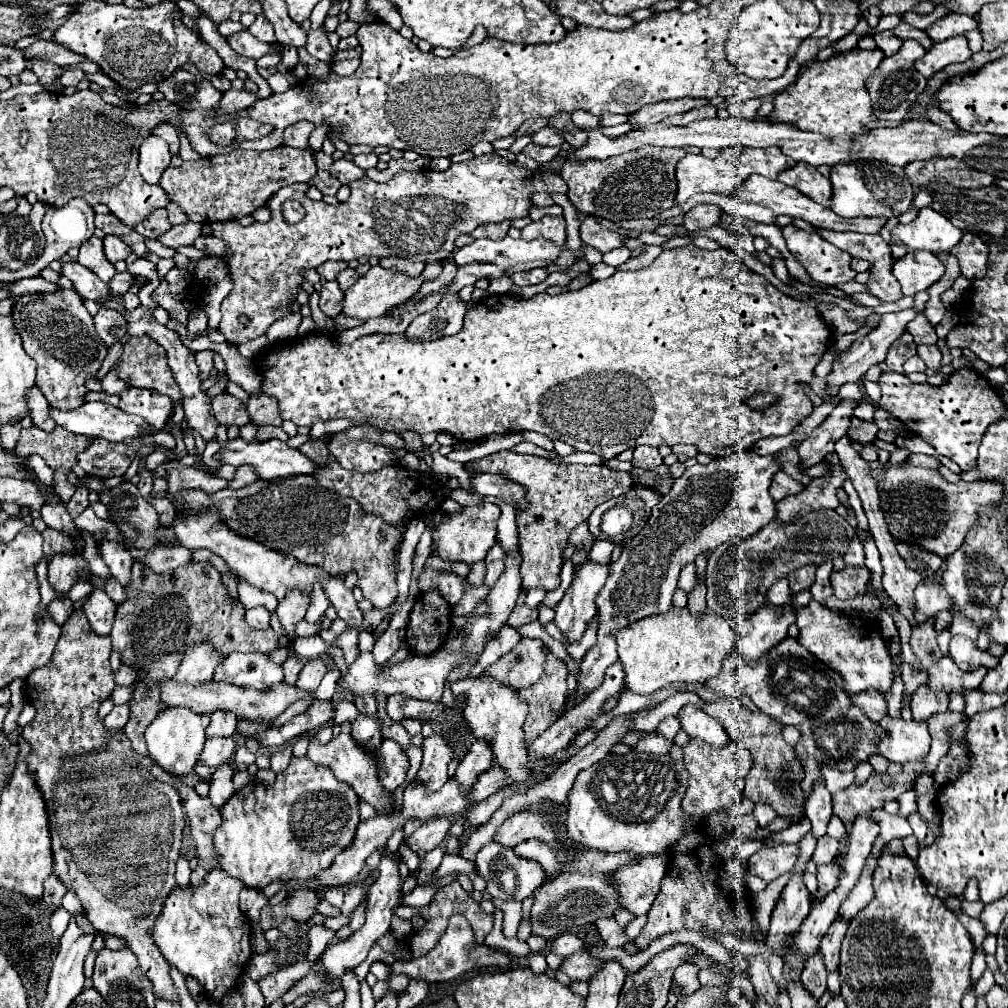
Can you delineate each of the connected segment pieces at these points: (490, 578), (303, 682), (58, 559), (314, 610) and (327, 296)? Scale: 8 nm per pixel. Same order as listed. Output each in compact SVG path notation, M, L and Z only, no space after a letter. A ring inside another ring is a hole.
M497 560L497 562L491 562L489 566L487 566L487 572L485 572L485 580L483 580L483 584L485 586L493 586L495 584L495 580L499 578L499 572L503 570L503 564Z
M315 658L315 660L309 660L303 670L299 672L299 680L297 680L297 686L303 688L303 690L315 690L325 674L327 666L323 666L323 660L321 658Z
M57 554L49 560L49 584L59 590L67 592L79 578L87 578L91 572L79 554Z
M315 582L311 602L305 614L305 620L309 623L315 623L330 605L321 584Z
M323 282L321 286L321 300L319 300L319 308L335 318L341 312L341 302L343 302L343 292L339 290L337 282Z

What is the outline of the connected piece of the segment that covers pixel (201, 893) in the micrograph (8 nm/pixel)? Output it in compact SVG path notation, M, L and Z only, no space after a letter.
M211 870L205 884L199 888L175 888L165 900L163 914L155 922L153 940L159 946L165 960L179 968L185 976L197 978L213 1002L221 998L237 984L239 972L249 962L251 950L251 926L239 910L239 892L243 882L227 876L223 870Z

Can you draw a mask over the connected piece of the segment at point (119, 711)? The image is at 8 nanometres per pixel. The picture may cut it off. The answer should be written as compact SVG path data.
M123 704L123 706L113 706L113 710L105 716L103 724L107 726L107 730L121 730L121 728L127 724L127 716L129 716L127 704Z

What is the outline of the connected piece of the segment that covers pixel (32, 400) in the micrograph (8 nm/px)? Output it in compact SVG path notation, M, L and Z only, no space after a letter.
M31 386L27 392L25 392L25 402L31 410L31 418L33 418L33 424L51 432L51 428L55 428L55 422L53 418L49 416L51 414L51 406L47 404L45 396L39 392L37 386Z

